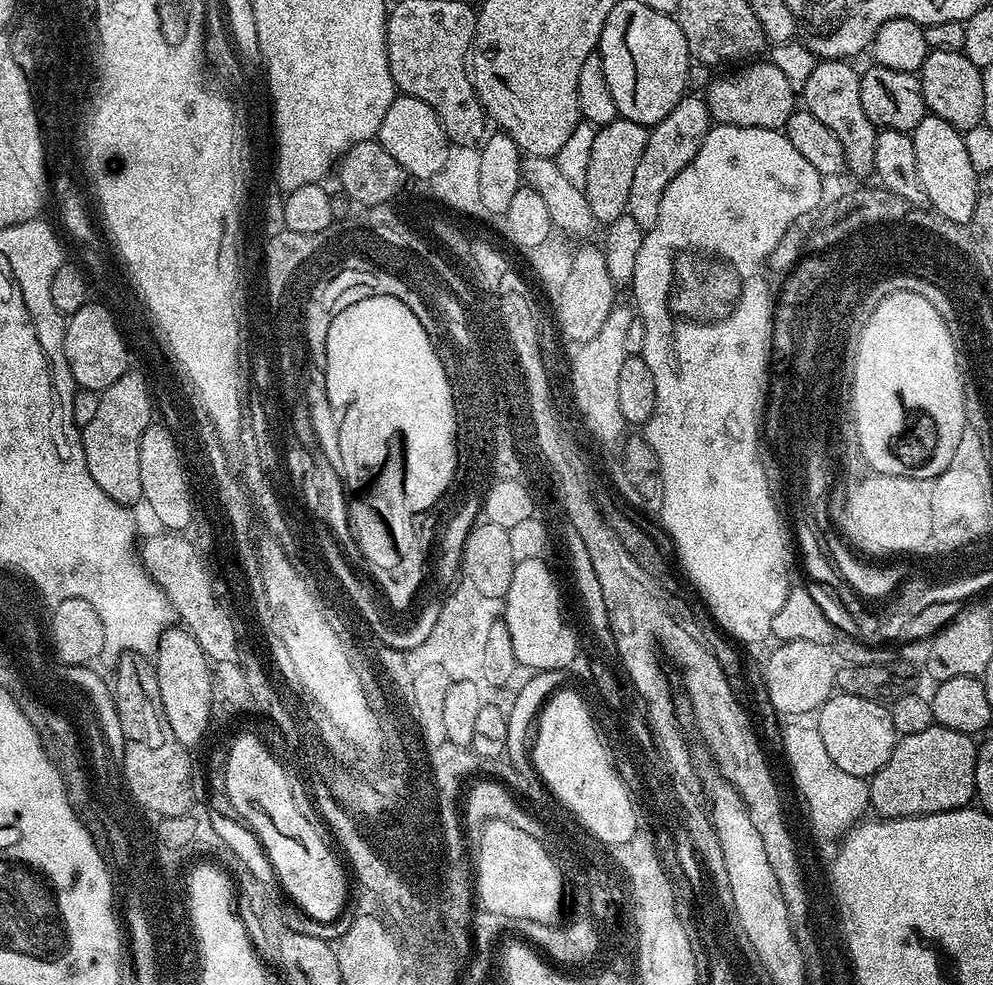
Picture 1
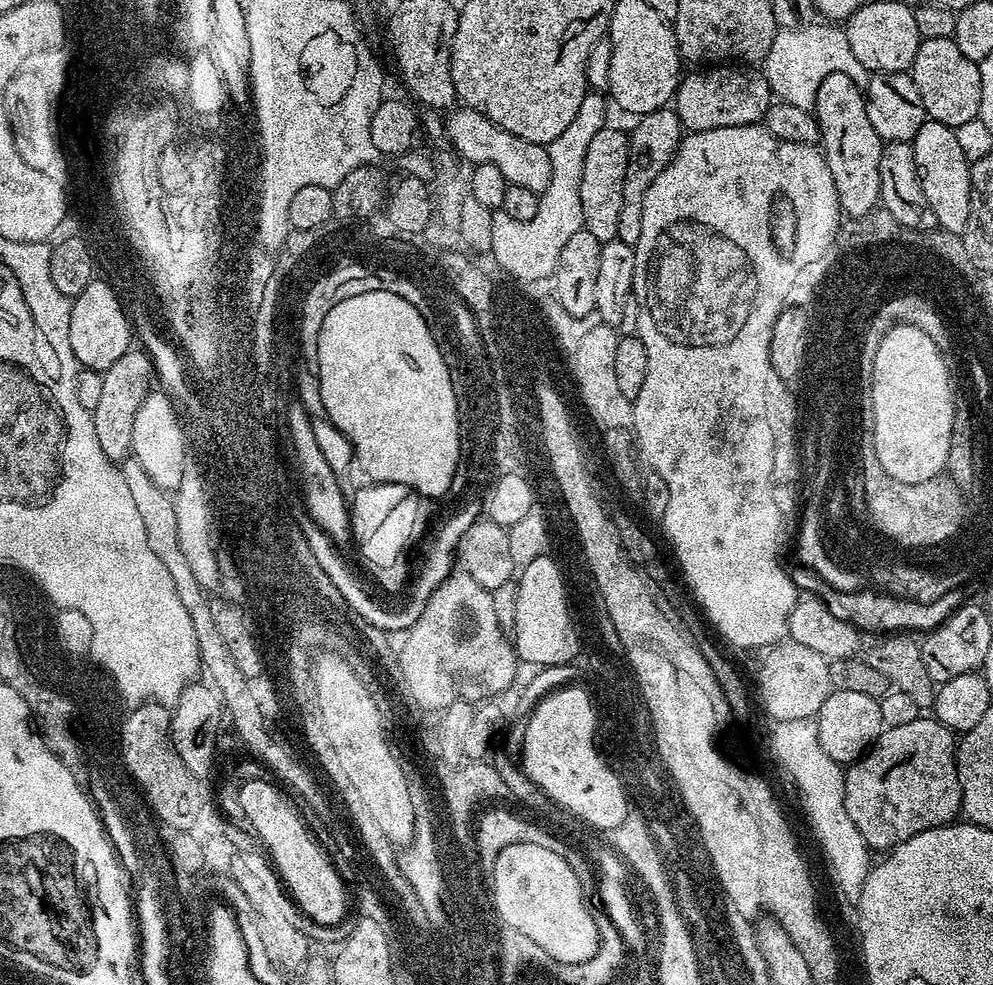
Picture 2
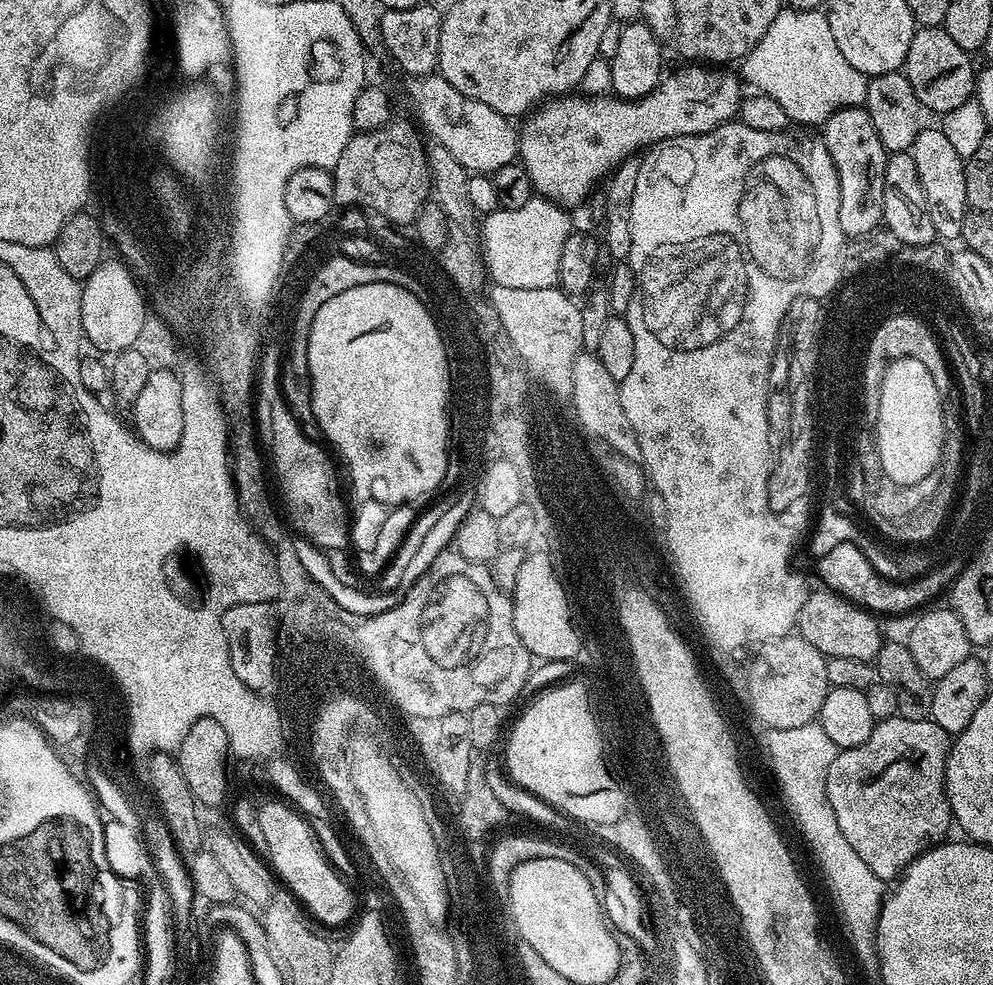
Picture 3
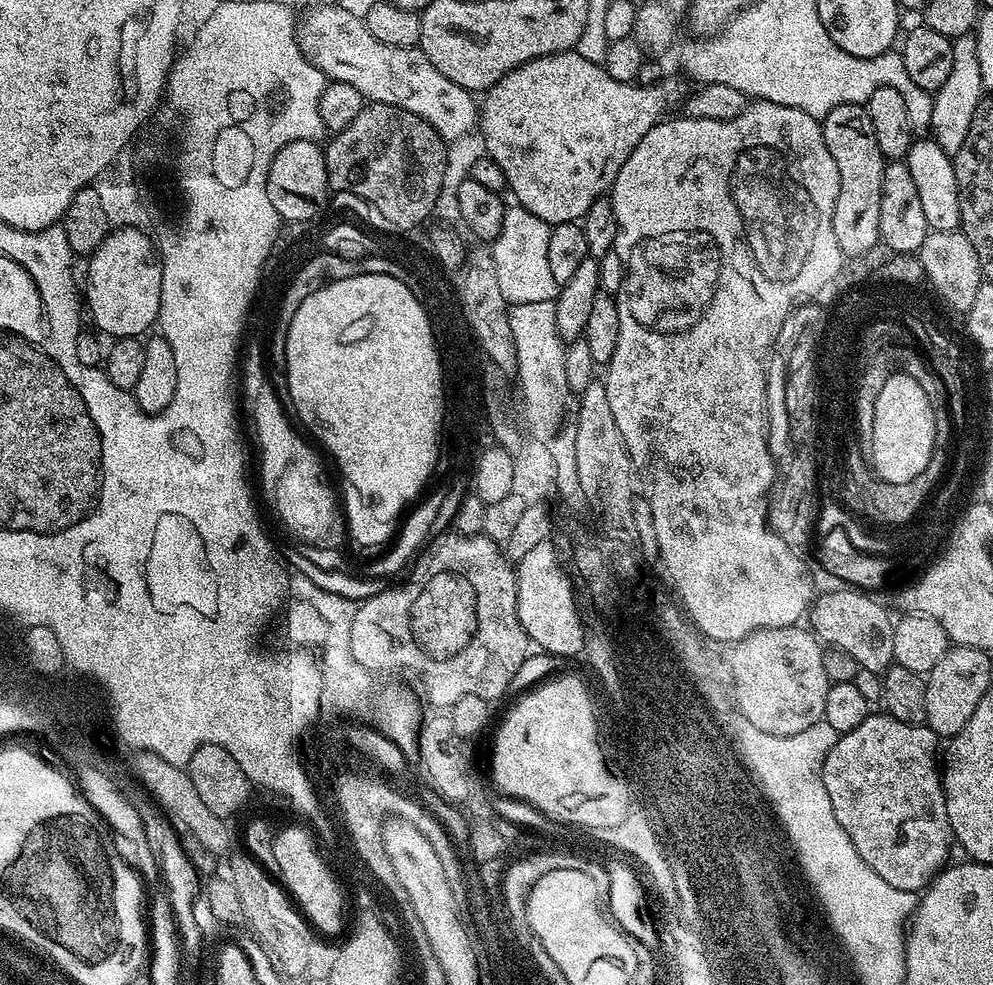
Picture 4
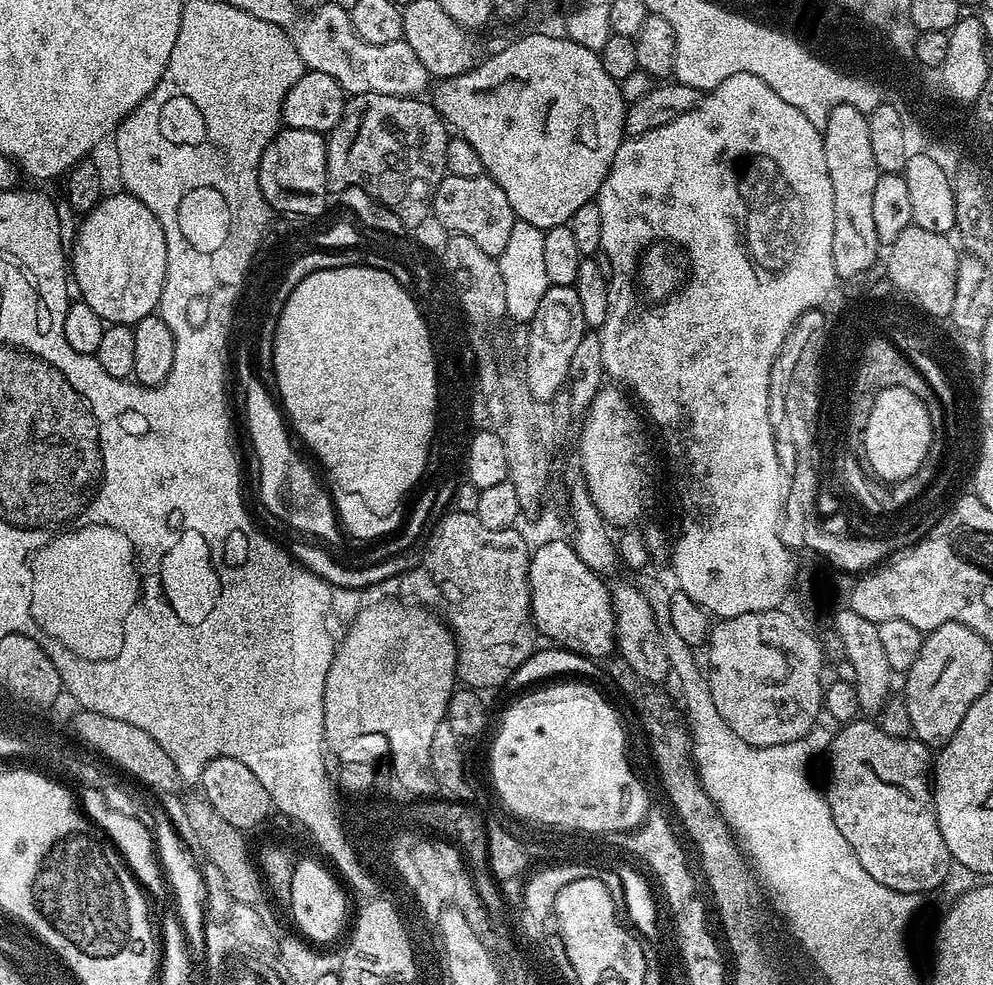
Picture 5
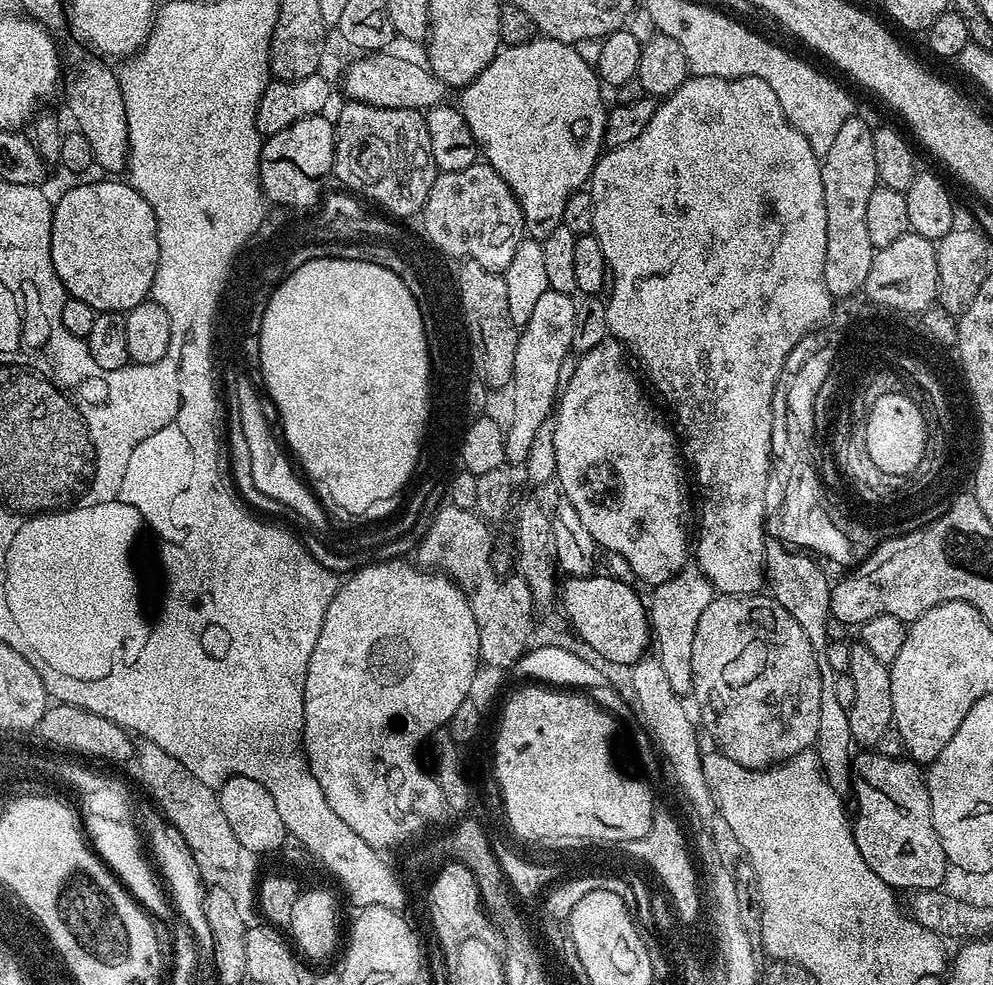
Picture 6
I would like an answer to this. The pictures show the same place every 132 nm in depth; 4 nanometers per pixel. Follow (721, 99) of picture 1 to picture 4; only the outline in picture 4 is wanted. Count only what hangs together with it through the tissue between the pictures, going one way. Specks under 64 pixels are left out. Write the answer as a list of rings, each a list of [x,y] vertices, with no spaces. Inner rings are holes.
[[[574,50],[559,52],[542,58],[534,58],[522,66],[510,70],[510,74],[503,76],[493,88],[489,88],[487,92],[483,93],[482,103],[478,108],[478,132],[479,135],[484,135],[483,151],[491,160],[498,162],[498,166],[502,166],[502,172],[506,174],[508,182],[507,191],[512,192],[513,198],[516,199],[513,201],[519,207],[530,210],[530,214],[538,214],[538,218],[542,218],[550,226],[562,222],[580,222],[590,210],[590,206],[594,206],[594,202],[601,199],[611,189],[614,178],[618,178],[618,170],[622,170],[622,162],[626,162],[626,158],[630,158],[630,150],[634,150],[634,146],[638,146],[638,142],[642,142],[642,138],[646,138],[646,130],[650,130],[665,119],[669,115],[668,108],[674,107],[676,103],[677,107],[685,99],[685,96],[686,91],[684,92],[683,86],[671,78],[658,84],[618,82],[618,78],[610,78],[604,65],[590,62],[590,58],[582,58],[582,54],[578,54]]]

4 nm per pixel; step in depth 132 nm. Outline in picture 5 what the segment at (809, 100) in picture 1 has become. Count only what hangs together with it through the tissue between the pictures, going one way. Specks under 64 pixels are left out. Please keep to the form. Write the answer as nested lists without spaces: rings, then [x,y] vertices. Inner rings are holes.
[[[839,104],[828,111],[828,121],[822,126],[824,149],[826,150],[826,170],[830,170],[836,188],[836,235],[835,257],[837,267],[842,273],[859,272],[872,260],[875,247],[874,216],[872,214],[872,198],[874,185],[878,183],[881,170],[878,162],[874,162],[874,146],[870,146],[870,126],[865,112],[849,104]]]

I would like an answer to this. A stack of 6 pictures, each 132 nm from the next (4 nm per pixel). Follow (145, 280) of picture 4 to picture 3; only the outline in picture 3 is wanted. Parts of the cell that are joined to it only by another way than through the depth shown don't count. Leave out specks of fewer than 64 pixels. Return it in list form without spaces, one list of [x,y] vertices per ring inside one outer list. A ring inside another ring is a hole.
[[[105,259],[90,274],[82,284],[82,330],[84,331],[85,341],[93,344],[95,351],[100,354],[115,354],[133,347],[136,337],[141,333],[142,322],[146,315],[146,296],[142,291],[141,285],[136,277],[133,276],[128,265],[119,259]]]

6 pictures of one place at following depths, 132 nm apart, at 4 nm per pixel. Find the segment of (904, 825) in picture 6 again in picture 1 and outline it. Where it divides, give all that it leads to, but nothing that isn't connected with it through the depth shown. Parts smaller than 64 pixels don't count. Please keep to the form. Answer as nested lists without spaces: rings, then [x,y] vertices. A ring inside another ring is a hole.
[[[939,726],[900,736],[886,766],[870,778],[871,811],[877,817],[891,818],[925,816],[969,807],[976,794],[977,751],[977,741],[969,733]]]

